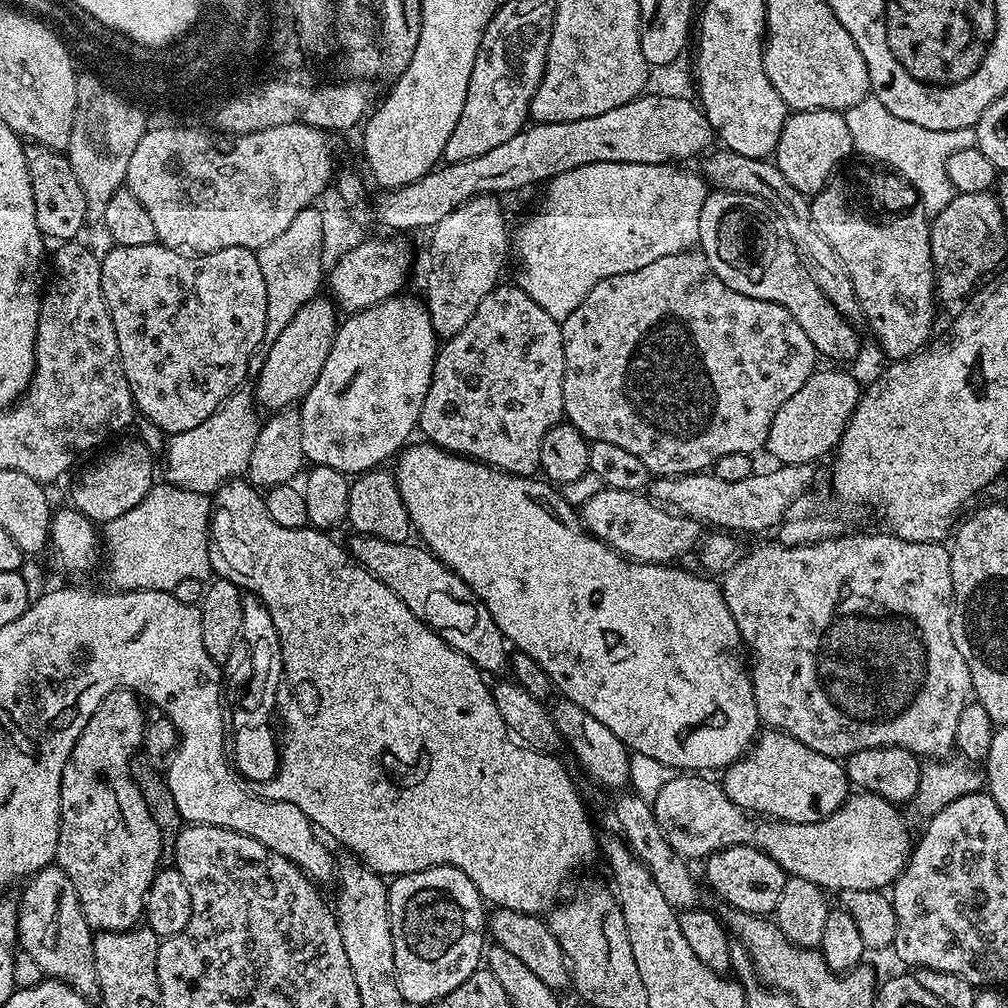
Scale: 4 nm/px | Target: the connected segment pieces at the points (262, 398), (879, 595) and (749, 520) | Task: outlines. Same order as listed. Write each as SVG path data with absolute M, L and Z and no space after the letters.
M317 294L313 300L306 302L306 306L302 306L302 310L298 310L298 314L294 314L294 319L286 325L286 330L282 330L282 334L278 334L278 342L274 342L274 346L266 349L262 370L254 378L256 403L261 409L291 408L303 401L304 395L311 390L314 382L318 382L318 374L322 374L322 366L326 366L330 346L334 346L334 338L338 327L336 314L338 315L336 304L327 295Z
M856 532L853 536L833 534L827 540L813 540L811 544L760 544L753 552L746 553L744 557L741 555L723 573L722 587L726 606L730 606L730 614L734 614L734 622L744 639L745 649L751 655L752 652L756 655L756 661L751 661L750 664L752 689L758 714L769 729L790 734L798 738L802 746L810 746L810 750L818 750L818 754L833 758L847 758L858 750L882 746L905 748L921 758L944 758L951 753L948 751L956 748L958 720L974 696L972 675L962 654L958 654L958 646L954 646L952 637L952 554L940 542L910 542L891 534L883 535L867 536L864 532Z
M780 464L773 472L757 471L742 482L722 482L715 474L656 478L651 481L650 496L681 516L699 520L701 525L713 524L716 530L764 532L767 528L779 529L793 515L792 507L811 490L816 470L811 464Z

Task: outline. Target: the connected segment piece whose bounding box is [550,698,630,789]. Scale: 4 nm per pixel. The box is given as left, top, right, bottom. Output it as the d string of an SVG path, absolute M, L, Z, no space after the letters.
M560 698L551 705L550 715L554 726L560 732L560 737L564 740L567 751L569 753L572 751L576 755L581 770L594 783L601 784L604 788L627 789L629 787L629 750L622 741L614 738L614 734L610 734L607 726L602 726L602 722L598 722L598 718L594 718L594 714L586 714L586 710L582 710L582 706Z

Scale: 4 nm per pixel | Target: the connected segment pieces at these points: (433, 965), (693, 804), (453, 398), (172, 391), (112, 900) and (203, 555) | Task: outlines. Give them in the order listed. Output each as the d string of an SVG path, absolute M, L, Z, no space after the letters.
M440 864L437 868L427 868L395 877L388 884L388 909L390 926L394 938L394 966L396 967L396 985L402 998L409 1005L424 1004L430 1006L441 1000L446 994L458 990L470 974L474 974L486 956L486 912L485 901L479 890L462 874L462 870Z
M678 774L678 775L675 775L673 777L673 780L668 782L666 784L666 786L662 786L662 791L660 794L658 794L658 798L654 802L654 815L656 817L656 821L658 822L658 826L660 827L660 829L662 831L664 831L665 838L668 839L668 841L670 842L670 846L673 848L673 850L675 850L678 853L678 855L683 856L684 859L689 861L689 862L695 862L695 860L698 859L699 856L701 856L701 858L707 858L707 857L711 856L712 853L719 852L721 848L729 848L730 846L734 846L735 844L748 844L752 848L757 848L758 850L762 850L766 854L770 854L770 858L774 858L774 862L778 862L778 866L782 866L784 868L785 873L787 873L788 876L797 876L798 878L806 878L806 882L814 882L819 888L822 888L825 890L831 890L831 888L833 888L833 890L834 890L833 893L839 894L841 892L849 892L850 890L884 890L884 889L887 889L889 886L896 883L896 880L900 877L901 872L904 871L904 869L905 869L905 867L910 859L910 853L912 852L912 850L914 848L914 840L913 840L913 837L911 837L911 838L908 837L909 821L906 819L906 816L905 816L906 821L904 821L904 816L902 813L900 813L903 811L901 811L901 809L899 807L897 807L897 805L889 803L889 801L886 798L882 798L881 796L876 796L872 792L866 792L866 791L860 790L860 791L857 791L855 794L849 795L848 799L844 801L844 805L841 806L841 808L839 808L839 810L837 810L837 812L835 812L834 814L830 814L822 822L814 822L813 824L785 824L784 821L782 821L782 820L773 820L771 818L764 818L764 819L761 819L762 822L761 822L761 824L759 824L759 822L756 821L759 819L753 818L751 815L749 815L749 813L747 811L745 811L745 809L738 807L734 802L730 802L730 798L728 797L728 795L726 795L726 793L724 793L723 787L721 787L721 785L719 783L717 783L717 781L715 784L714 781L707 780L706 777L707 777L707 775L704 775L704 774Z
M501 282L496 285L482 302L478 302L478 310L474 310L474 318L458 330L458 334L447 337L439 345L432 371L430 390L426 390L426 402L422 402L420 411L419 431L424 431L423 439L430 444L436 444L448 452L455 452L457 456L467 456L469 460L478 460L481 464L488 464L492 468L499 468L501 472L513 472L515 476L531 476L540 466L540 447L542 438L546 438L555 424L565 419L564 414L564 343L560 333L561 321L550 318L530 294L526 294L515 283Z
M154 243L146 246L109 247L108 253L103 253L100 262L102 274L102 294L106 298L106 306L110 310L110 318L114 322L114 330L118 338L118 354L122 362L122 370L126 374L126 382L132 391L132 403L135 411L144 415L147 423L158 426L165 434L194 430L198 422L206 422L214 410L234 389L241 387L249 379L248 363L257 355L258 349L264 343L266 330L266 282L262 278L262 266L258 266L258 258L251 248L230 246L226 250L214 250L203 254L185 254L183 251L167 248L165 244Z
M115 688L102 702L98 702L98 710L90 714L90 722L78 734L78 742L74 742L74 750L70 750L70 758L62 770L62 786L60 787L60 833L58 834L58 846L56 847L55 863L74 882L74 890L80 899L80 908L84 912L88 925L94 930L101 932L126 932L141 923L144 914L144 900L148 897L148 891L152 885L158 869L161 867L160 861L160 840L162 833L150 818L150 810L146 810L146 802L142 802L142 794L138 794L138 786L134 786L132 775L128 769L128 761L137 755L138 749L144 743L144 725L146 723L146 708L142 703L141 697L137 696L131 688Z
M153 483L146 498L142 498L134 510L126 510L122 518L114 518L109 524L103 525L102 548L106 556L108 552L108 576L112 579L113 589L126 592L171 592L185 578L207 581L213 575L208 537L202 534L202 520L200 524L200 516L196 512L189 516L179 516L176 513L175 495L177 493L170 490L167 483Z

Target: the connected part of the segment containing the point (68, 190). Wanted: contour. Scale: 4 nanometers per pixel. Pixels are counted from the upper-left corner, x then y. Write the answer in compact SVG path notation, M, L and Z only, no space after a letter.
M29 143L24 149L30 186L34 194L34 214L41 233L49 241L72 242L89 223L86 210L86 196L82 194L82 186L78 186L78 178L70 166L67 155L55 148L44 148L41 144Z

